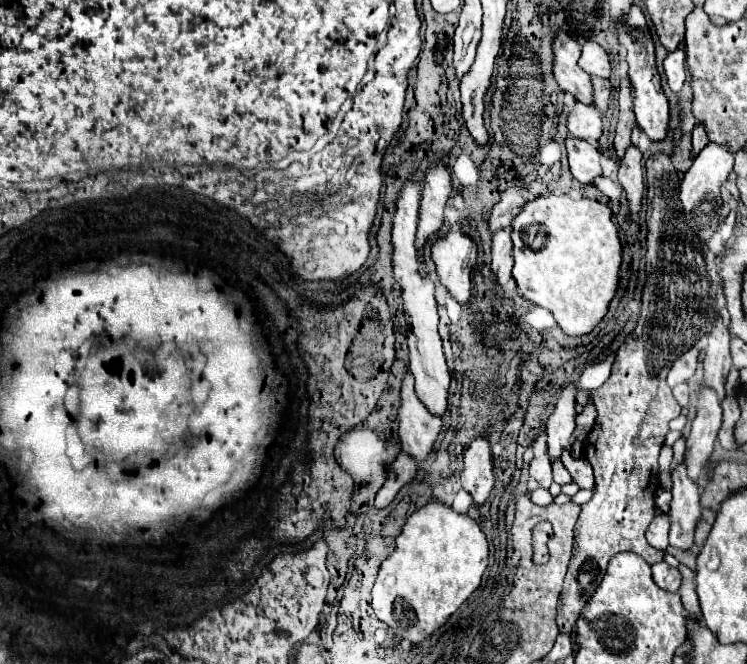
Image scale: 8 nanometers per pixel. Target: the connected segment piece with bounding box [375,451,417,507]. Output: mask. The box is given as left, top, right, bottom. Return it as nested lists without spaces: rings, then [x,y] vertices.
[[[401,451],[397,455],[397,459],[389,465],[389,471],[387,471],[387,481],[383,483],[383,487],[377,491],[375,495],[375,507],[387,507],[395,495],[399,493],[399,489],[409,481],[413,479],[417,471],[417,463],[413,457],[405,455],[405,451]]]

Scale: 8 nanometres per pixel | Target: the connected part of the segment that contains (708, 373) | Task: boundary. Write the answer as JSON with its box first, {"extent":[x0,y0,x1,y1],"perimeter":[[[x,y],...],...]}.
{"extent":[703,317,731,399],"perimeter":[[[717,317],[713,321],[713,327],[707,335],[707,347],[705,347],[705,359],[703,359],[703,367],[705,367],[705,383],[711,385],[713,389],[717,389],[719,397],[723,399],[723,385],[727,379],[731,365],[731,355],[729,355],[729,329],[723,323],[721,317]]]}

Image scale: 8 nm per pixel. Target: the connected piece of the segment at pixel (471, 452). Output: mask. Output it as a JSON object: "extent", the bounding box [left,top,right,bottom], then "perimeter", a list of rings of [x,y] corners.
{"extent":[461,431,493,503],"perimeter":[[[489,431],[481,433],[465,451],[463,451],[463,471],[461,471],[463,489],[471,493],[475,503],[485,503],[489,491],[493,489],[493,457],[489,445]]]}

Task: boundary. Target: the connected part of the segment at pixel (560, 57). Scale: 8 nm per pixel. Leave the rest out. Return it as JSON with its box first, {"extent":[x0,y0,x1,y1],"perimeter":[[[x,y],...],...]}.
{"extent":[553,29,593,103],"perimeter":[[[557,29],[553,35],[553,77],[563,91],[573,93],[581,103],[593,103],[589,75],[577,65],[581,45],[565,31]]]}

